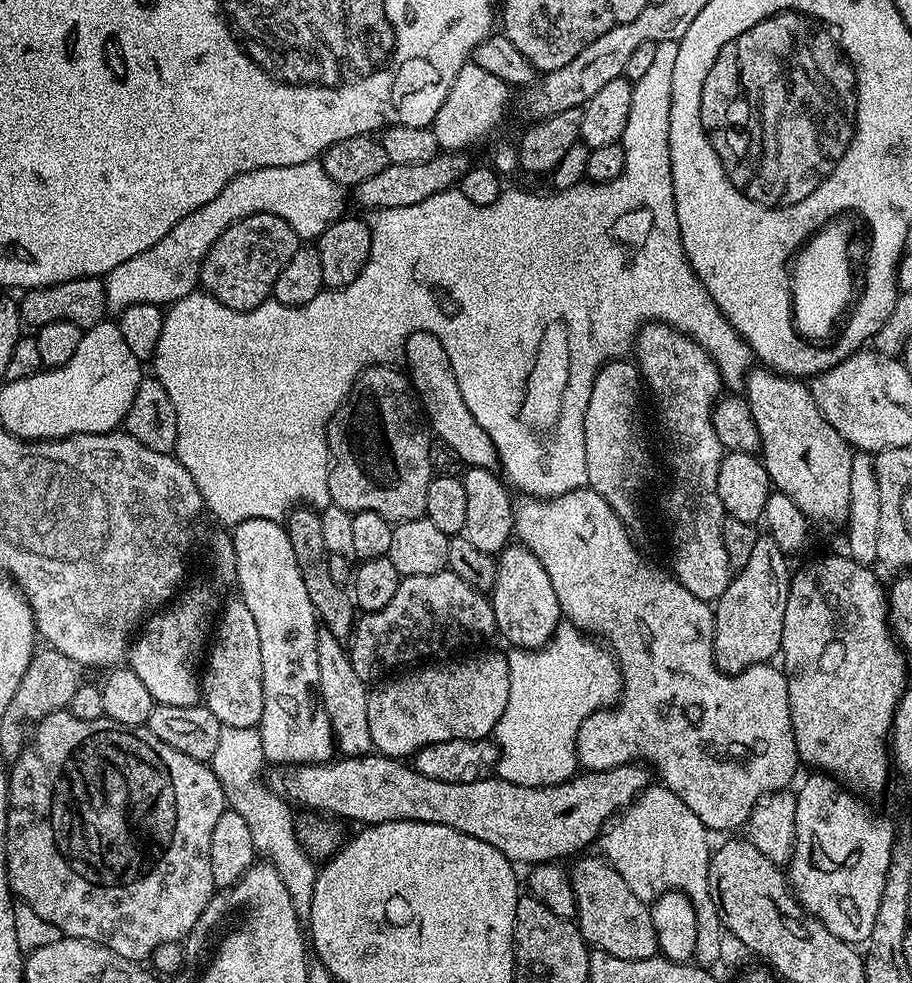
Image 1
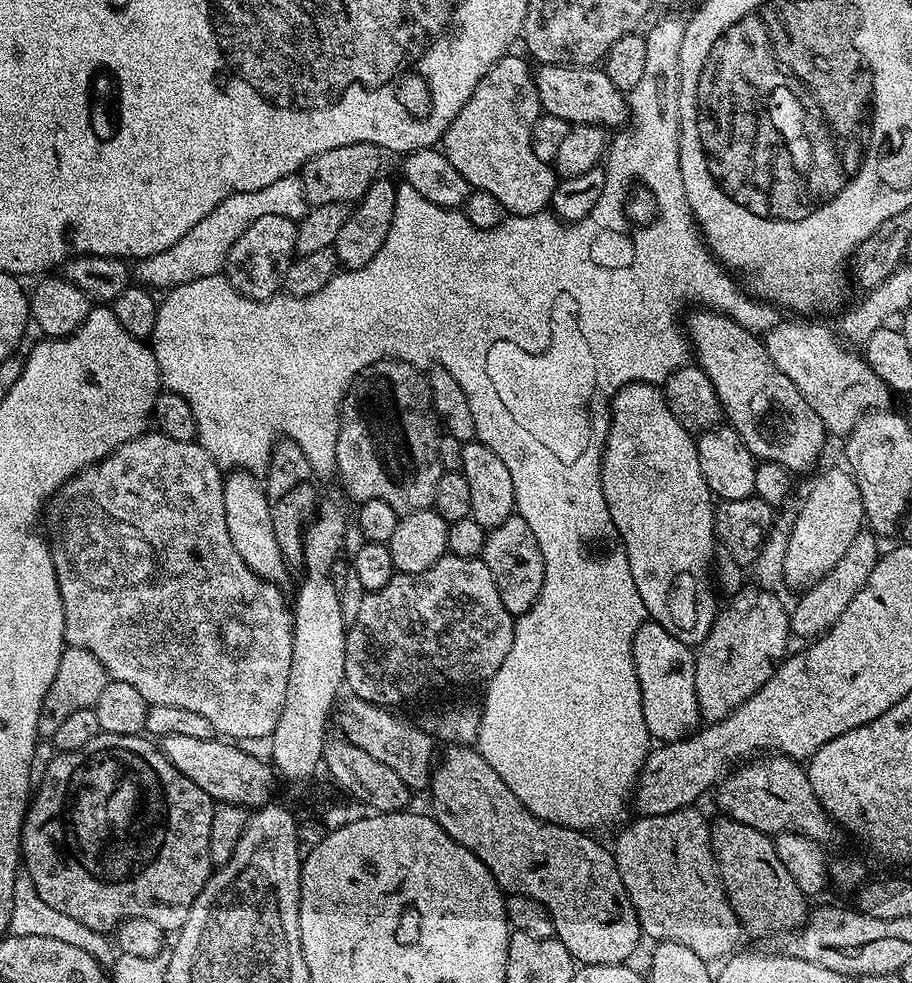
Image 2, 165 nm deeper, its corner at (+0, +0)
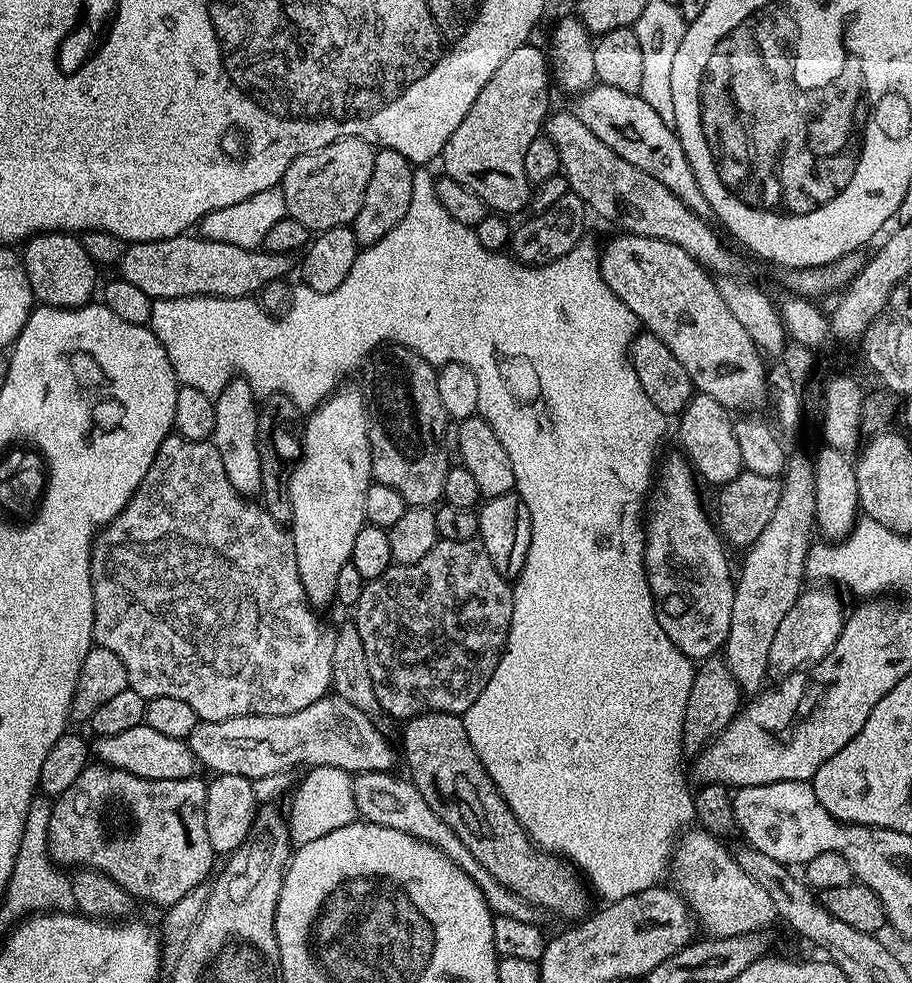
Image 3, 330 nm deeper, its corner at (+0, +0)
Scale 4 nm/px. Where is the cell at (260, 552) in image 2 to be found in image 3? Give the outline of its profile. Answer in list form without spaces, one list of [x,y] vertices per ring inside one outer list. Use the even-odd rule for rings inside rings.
[[[243,378],[231,380],[220,395],[214,400],[214,430],[210,443],[222,454],[222,466],[226,469],[226,476],[230,478],[230,484],[234,490],[238,490],[241,496],[256,498],[261,495],[262,488],[262,461],[258,452],[258,422],[260,413],[258,411],[258,396],[253,392],[250,382]]]

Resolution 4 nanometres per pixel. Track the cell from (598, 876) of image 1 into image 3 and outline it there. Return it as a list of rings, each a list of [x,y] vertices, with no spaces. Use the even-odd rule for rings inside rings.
[[[424,712],[413,716],[403,728],[402,764],[404,760],[412,785],[420,791],[422,798],[426,798],[426,802],[430,802],[430,810],[434,810],[434,814],[438,814],[438,818],[442,818],[442,822],[446,822],[446,826],[450,826],[450,830],[462,838],[466,850],[470,850],[470,854],[474,854],[474,858],[478,858],[478,862],[482,862],[482,866],[486,866],[486,870],[490,870],[490,874],[494,874],[502,886],[514,890],[514,894],[518,894],[526,903],[541,909],[544,907],[556,916],[565,916],[568,922],[579,921],[589,911],[590,897],[581,873],[571,863],[562,862],[559,855],[541,850],[528,836],[528,831],[518,822],[502,794],[496,790],[496,783],[482,766],[466,734],[463,719],[449,712]]]

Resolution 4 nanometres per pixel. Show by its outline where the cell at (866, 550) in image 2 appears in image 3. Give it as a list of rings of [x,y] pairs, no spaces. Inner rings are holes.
[[[832,586],[805,587],[800,596],[790,606],[786,618],[774,633],[774,643],[770,646],[770,662],[768,671],[773,677],[783,678],[792,672],[799,672],[810,664],[816,664],[830,651],[834,642],[838,642],[838,634],[842,634],[846,619],[846,607],[840,601],[841,593]]]

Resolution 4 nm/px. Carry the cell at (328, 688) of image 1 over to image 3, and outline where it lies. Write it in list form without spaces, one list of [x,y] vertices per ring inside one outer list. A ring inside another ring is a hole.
[[[386,771],[361,772],[352,776],[354,802],[359,819],[370,824],[386,826],[390,830],[402,830],[438,850],[442,850],[442,854],[446,854],[446,858],[450,858],[450,862],[457,864],[479,886],[486,898],[488,908],[493,914],[535,921],[537,909],[526,903],[518,894],[514,894],[514,890],[502,886],[502,882],[498,882],[494,878],[494,874],[490,874],[490,870],[486,870],[486,866],[482,866],[482,862],[478,862],[478,858],[474,858],[474,854],[470,854],[470,850],[466,850],[462,838],[458,838],[458,834],[454,834],[454,830],[450,830],[450,826],[446,826],[446,822],[442,822],[442,818],[438,818],[438,814],[434,814],[434,810],[430,810],[430,802],[426,802],[426,798],[422,798],[420,791],[412,785],[411,779],[405,778],[403,775],[401,775],[402,777],[392,775],[391,771]]]

